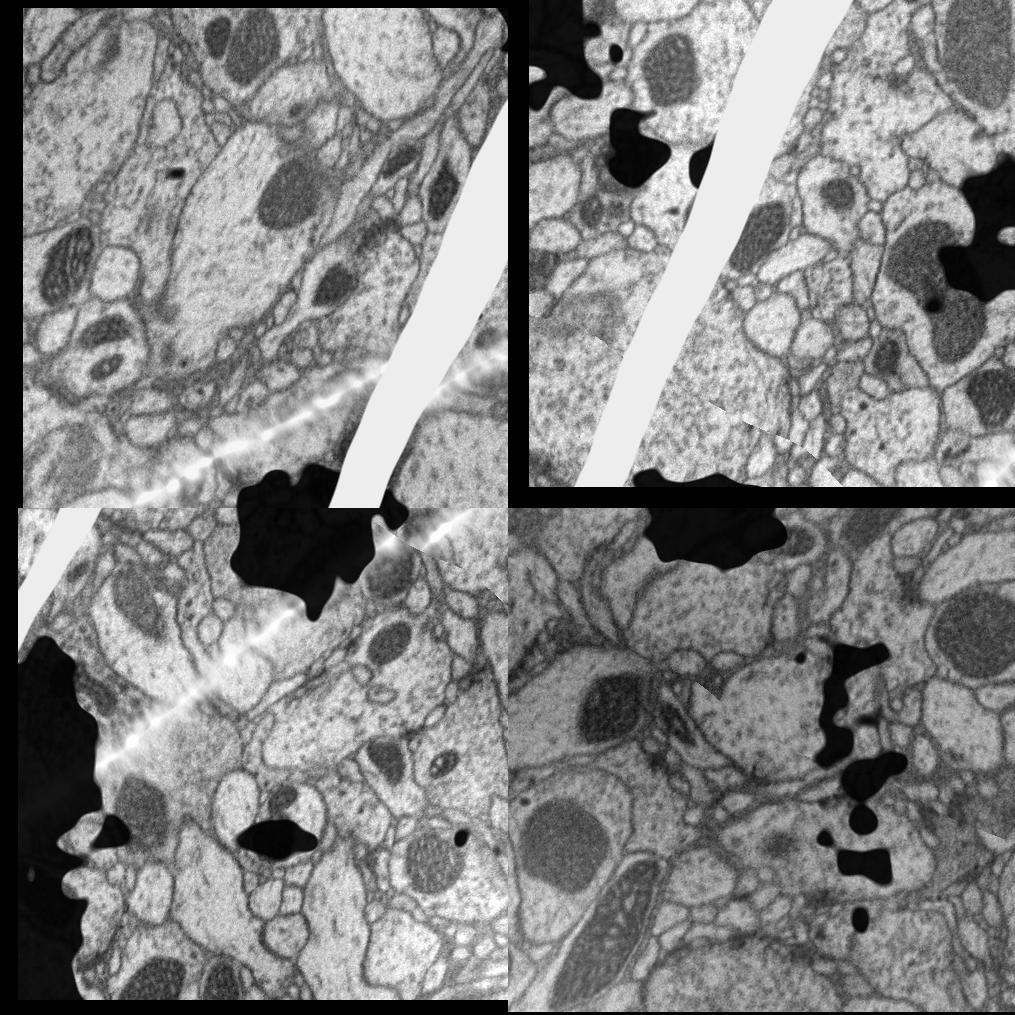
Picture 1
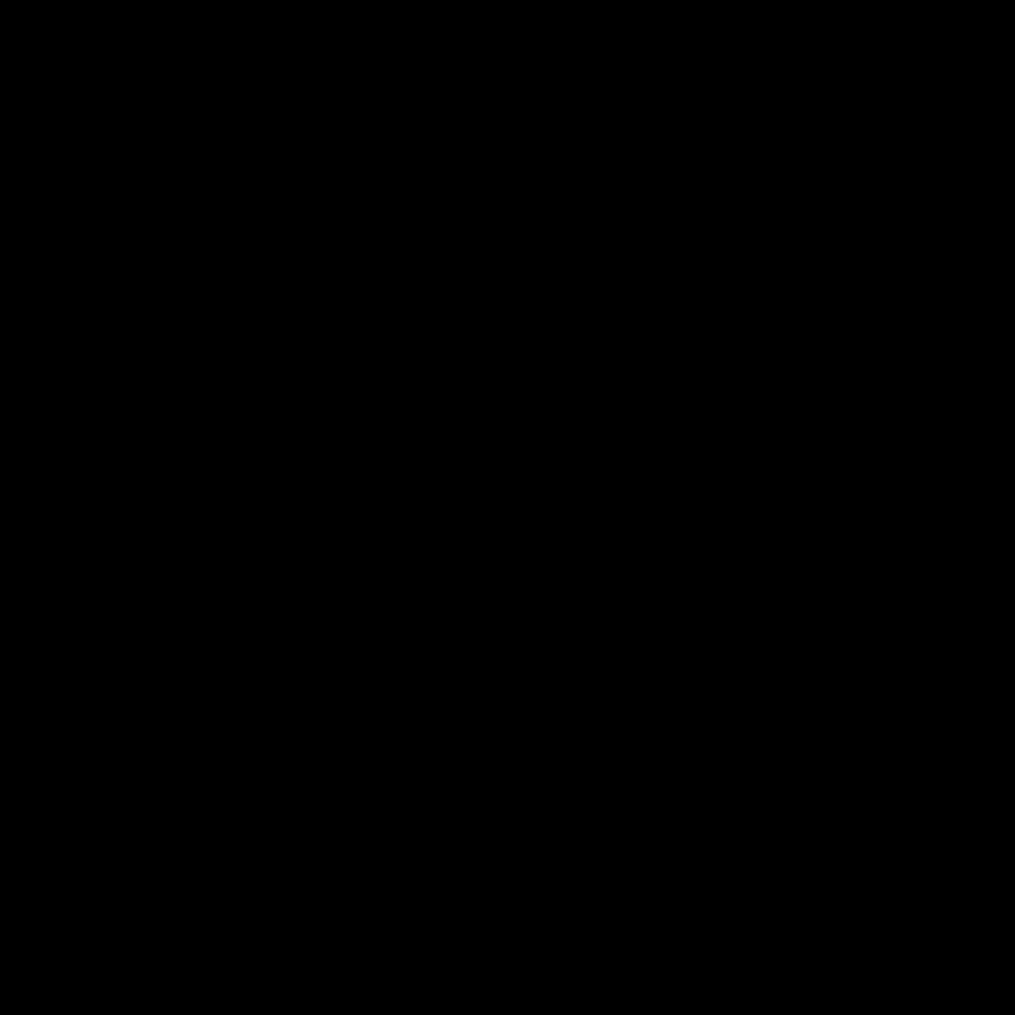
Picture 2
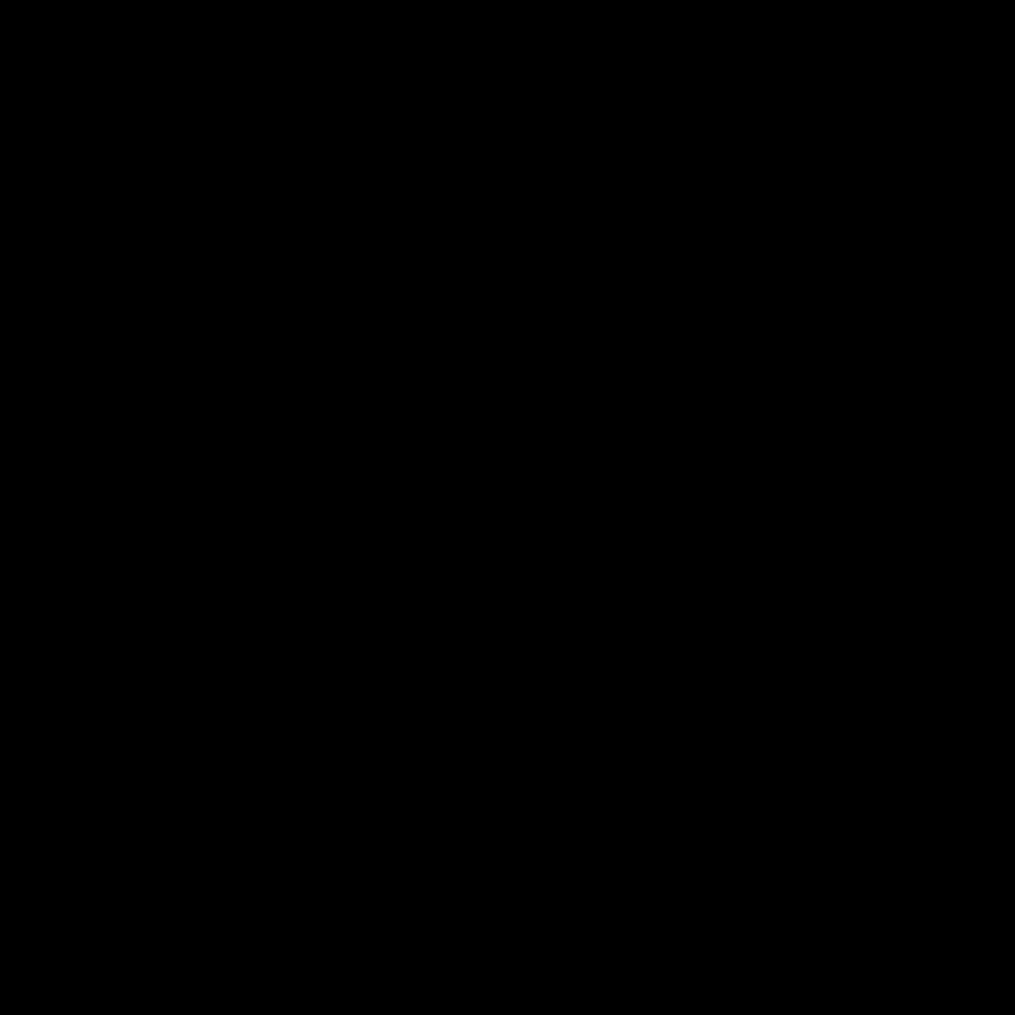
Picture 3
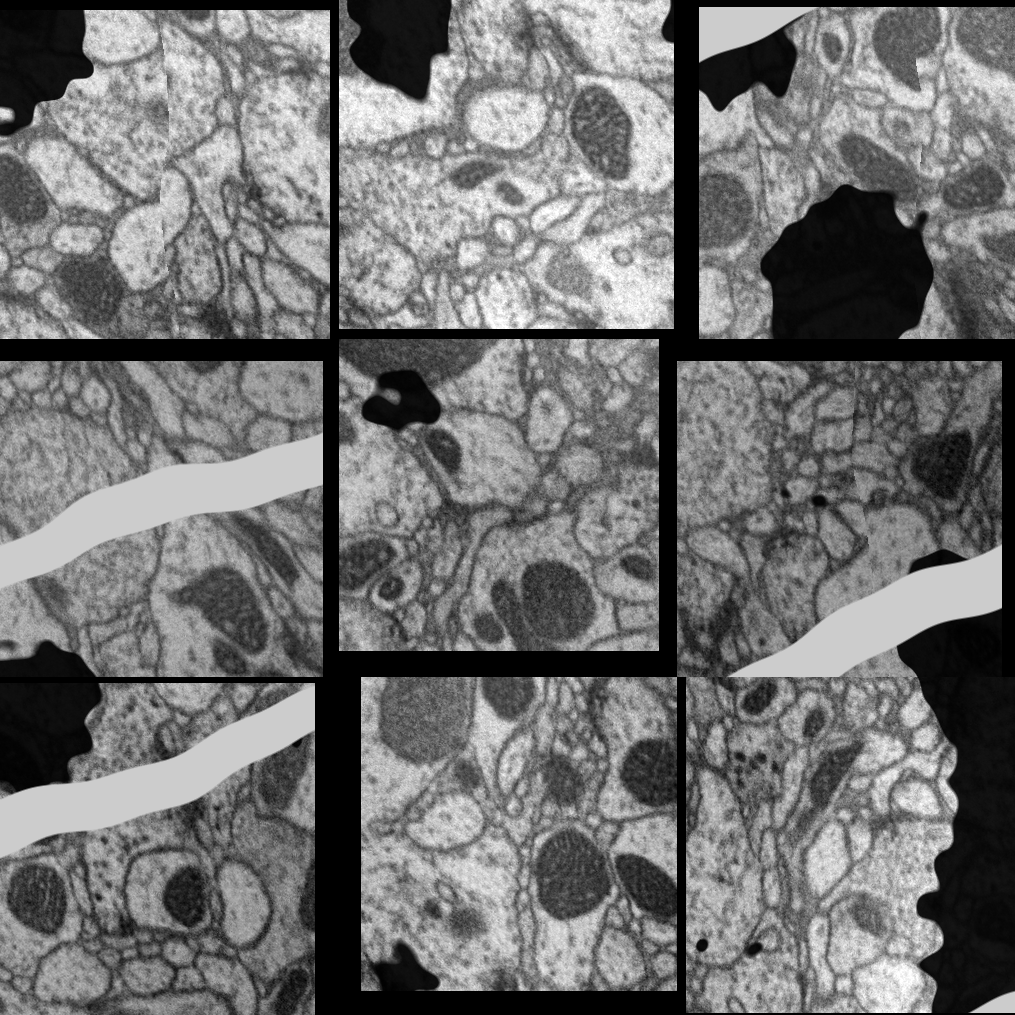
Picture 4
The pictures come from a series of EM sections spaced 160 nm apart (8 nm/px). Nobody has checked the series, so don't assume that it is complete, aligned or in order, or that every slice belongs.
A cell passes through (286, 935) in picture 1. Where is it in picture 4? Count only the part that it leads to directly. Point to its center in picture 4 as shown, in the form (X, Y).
(143, 975)

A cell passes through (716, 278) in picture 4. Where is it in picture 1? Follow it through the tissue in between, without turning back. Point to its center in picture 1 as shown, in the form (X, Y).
(150, 900)

